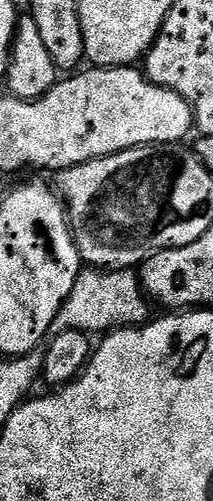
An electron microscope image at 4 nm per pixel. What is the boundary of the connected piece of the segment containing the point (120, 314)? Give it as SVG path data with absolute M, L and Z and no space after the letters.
M82 269L75 280L75 288L71 288L71 296L63 304L56 325L61 328L72 328L94 332L112 332L131 326L143 326L150 321L150 299L141 287L141 280L136 269L98 270Z

